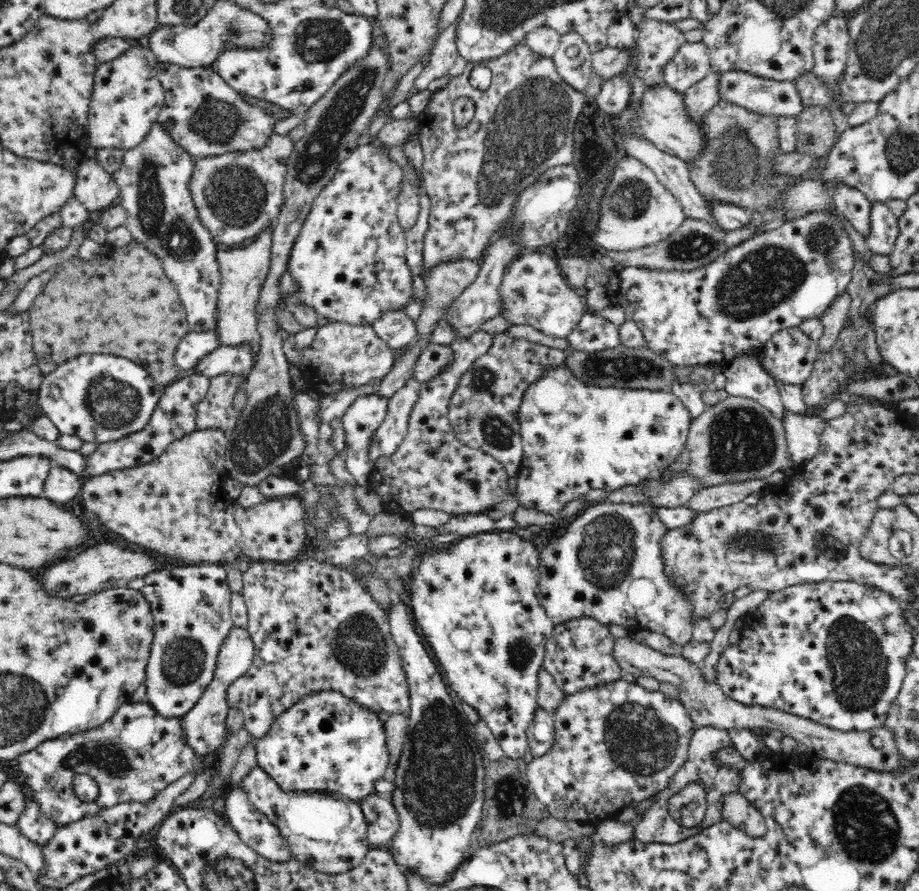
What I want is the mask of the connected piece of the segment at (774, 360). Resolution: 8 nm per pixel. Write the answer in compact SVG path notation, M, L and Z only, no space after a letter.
M799 326L792 328L782 328L766 342L761 352L764 354L763 368L767 373L777 380L785 382L786 385L802 385L808 378L814 368L814 361L819 355L818 344L813 342Z

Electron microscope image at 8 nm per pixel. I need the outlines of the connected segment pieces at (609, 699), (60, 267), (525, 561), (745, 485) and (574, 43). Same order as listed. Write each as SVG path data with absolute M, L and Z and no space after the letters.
M624 679L614 680L612 682L604 682L600 686L594 688L584 688L578 690L574 694L565 695L562 702L556 706L553 711L554 719L554 744L548 749L546 754L540 757L534 757L534 760L528 764L526 776L530 789L534 791L538 800L546 805L551 816L567 821L591 822L598 823L606 818L615 818L615 816L624 808L632 806L646 798L650 798L654 794L661 792L663 786L666 785L675 772L682 767L682 764L688 757L688 746L692 738L692 719L685 706L677 698L669 698L660 693L660 691L648 691L636 683L630 683Z
M132 241L126 246L115 248L105 244L101 251L92 260L82 260L79 255L72 256L60 264L56 264L52 268L53 276L50 281L42 287L40 294L34 298L32 306L27 310L28 318L30 319L30 332L32 335L32 349L34 349L34 357L38 368L42 374L50 374L57 366L63 362L69 361L81 354L112 354L120 357L129 358L134 362L146 364L152 378L159 384L167 386L172 384L178 376L180 376L181 368L176 364L175 354L178 348L178 343L191 331L187 321L185 308L183 307L181 298L178 294L178 289L174 285L174 281L168 278L162 261L157 254L148 250L142 243Z
M492 530L491 532L466 536L461 541L448 544L446 548L436 550L436 552L426 552L423 549L422 554L422 561L419 566L407 578L408 594L406 600L413 614L412 618L420 626L421 632L426 634L425 640L432 646L432 650L434 650L433 656L436 656L436 660L442 664L446 680L448 680L450 688L456 692L456 696L466 702L468 706L474 707L474 710L478 713L478 718L490 728L506 758L523 759L526 750L529 749L527 729L534 720L534 713L539 707L537 703L538 670L543 666L546 643L552 638L552 631L554 631L555 626L546 615L539 598L538 550L534 548L534 544L522 539L514 530Z
M750 480L750 482L718 484L701 489L690 498L684 508L692 510L696 514L720 509L742 502L753 492L761 492L766 486L764 480Z
M569 31L561 36L552 56L557 74L578 92L588 86L593 76L591 54L582 36Z

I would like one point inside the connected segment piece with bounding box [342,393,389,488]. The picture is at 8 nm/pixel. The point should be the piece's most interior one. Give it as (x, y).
(365, 414)

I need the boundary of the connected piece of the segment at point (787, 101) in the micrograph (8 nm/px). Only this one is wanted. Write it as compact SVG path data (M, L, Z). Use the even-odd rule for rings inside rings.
M731 71L722 73L719 93L722 99L738 104L754 113L778 116L798 116L802 110L802 99L794 82L784 80L766 79L745 71Z

